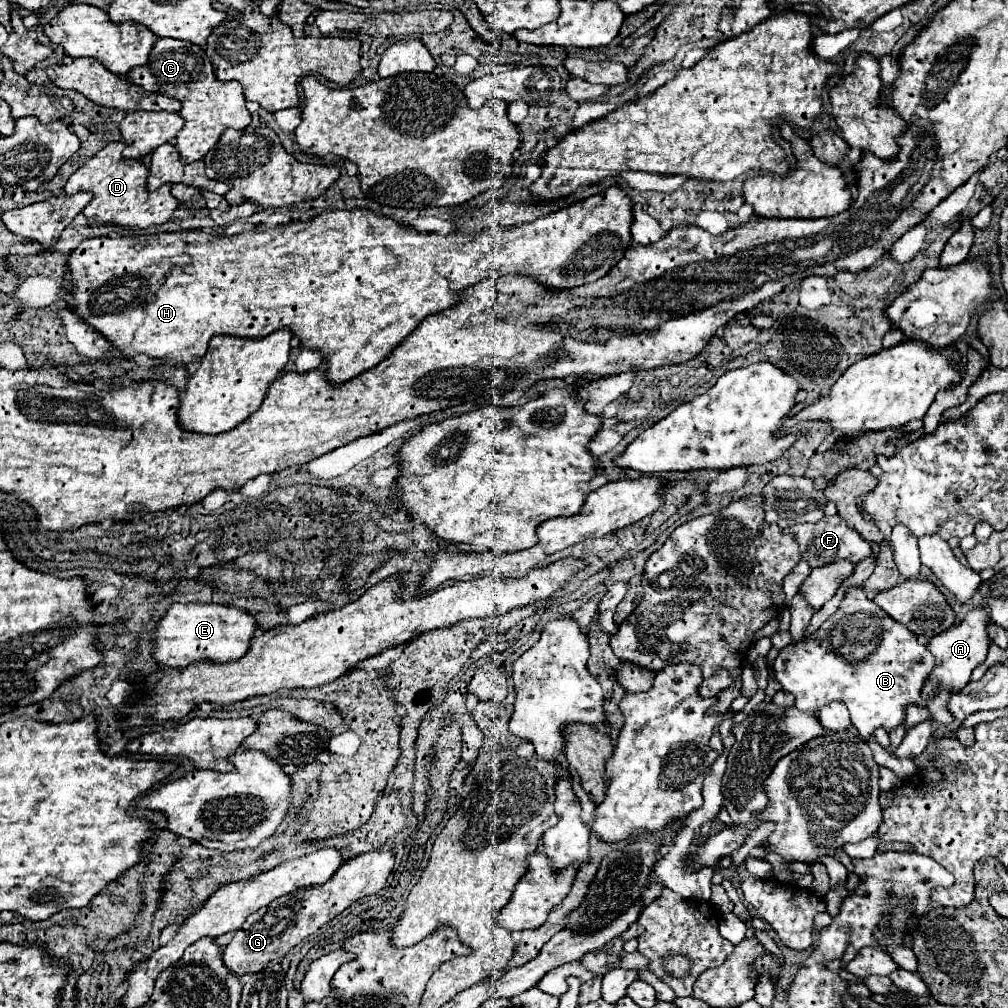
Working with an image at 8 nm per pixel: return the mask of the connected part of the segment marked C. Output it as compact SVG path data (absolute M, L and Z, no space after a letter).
M157 39L155 49L145 65L131 69L127 75L131 83L141 85L147 91L163 93L167 97L175 97L183 103L181 117L185 119L185 127L177 133L177 151L183 163L199 161L213 149L223 135L225 129L245 129L251 119L247 111L247 99L243 97L243 87L237 81L219 81L213 75L213 63L207 57L205 49L181 41L181 39Z

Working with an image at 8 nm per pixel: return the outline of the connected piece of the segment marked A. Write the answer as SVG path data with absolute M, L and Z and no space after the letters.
M985 609L969 611L967 617L961 621L959 627L951 627L951 629L935 635L935 637L929 641L927 647L929 647L931 653L935 655L935 667L933 667L933 671L929 673L927 681L925 681L925 687L923 687L923 693L921 693L923 701L921 701L919 705L913 703L913 705L909 705L909 707L905 709L905 721L903 721L903 725L905 725L907 729L911 729L913 725L919 725L919 723L923 723L923 721L931 721L931 719L933 719L927 705L929 705L935 697L939 697L939 695L945 693L945 691L947 691L949 695L953 695L953 693L961 691L961 689L969 683L971 671L973 671L979 663L983 663L985 657L987 657L987 649L989 649L989 637L987 637L987 631L985 631L987 621L989 621L989 617L987 617L987 611L985 611Z

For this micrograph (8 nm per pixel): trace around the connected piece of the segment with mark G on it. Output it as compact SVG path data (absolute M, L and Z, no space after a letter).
M385 843L375 851L361 853L345 861L327 883L301 887L293 893L287 893L271 901L269 905L249 915L247 921L241 925L241 929L237 929L233 941L223 951L223 961L233 973L243 975L257 973L259 969L265 969L271 961L281 961L295 945L299 945L305 937L309 937L319 927L329 923L335 915L345 911L353 901L377 893L385 885L393 865L395 865L393 845Z

